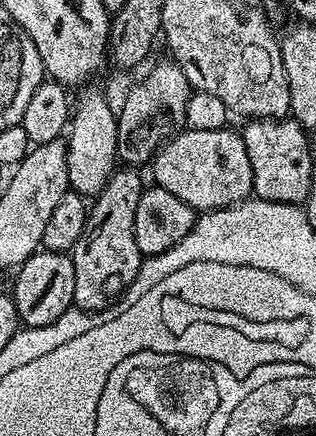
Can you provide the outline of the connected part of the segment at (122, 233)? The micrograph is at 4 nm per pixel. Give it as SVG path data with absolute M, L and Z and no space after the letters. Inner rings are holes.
M124 166L113 172L104 189L91 201L85 228L71 248L70 255L74 266L73 305L84 312L103 313L105 308L112 307L132 285L140 269L142 257L138 242L134 239L134 214L138 210L138 198L142 198L146 181L136 172L139 171L132 166Z

